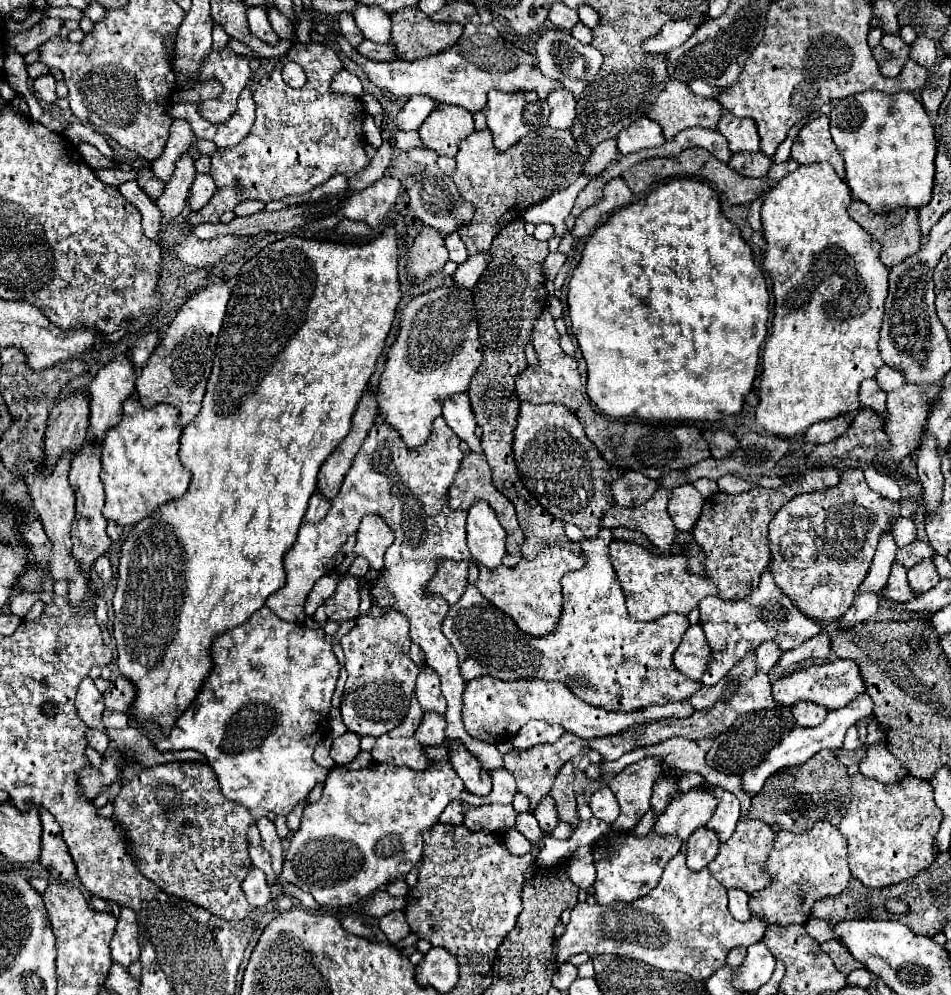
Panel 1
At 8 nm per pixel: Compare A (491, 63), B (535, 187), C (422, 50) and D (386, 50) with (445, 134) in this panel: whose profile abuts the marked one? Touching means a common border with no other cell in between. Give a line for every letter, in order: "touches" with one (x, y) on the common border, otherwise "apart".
A: touches (455, 105)
B: touches (460, 142)
C: apart
D: apart

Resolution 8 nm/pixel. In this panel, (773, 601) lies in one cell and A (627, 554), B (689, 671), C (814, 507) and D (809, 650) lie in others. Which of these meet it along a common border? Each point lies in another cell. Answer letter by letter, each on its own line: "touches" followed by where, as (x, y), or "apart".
A: touches (704, 597)
B: touches (709, 649)
C: touches (787, 595)
D: touches (802, 643)

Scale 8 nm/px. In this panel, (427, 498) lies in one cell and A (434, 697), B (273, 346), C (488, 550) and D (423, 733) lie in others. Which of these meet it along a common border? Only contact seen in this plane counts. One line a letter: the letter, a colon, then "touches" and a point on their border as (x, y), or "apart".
A: touches (439, 686)
B: touches (284, 565)
C: touches (466, 537)
D: touches (445, 726)

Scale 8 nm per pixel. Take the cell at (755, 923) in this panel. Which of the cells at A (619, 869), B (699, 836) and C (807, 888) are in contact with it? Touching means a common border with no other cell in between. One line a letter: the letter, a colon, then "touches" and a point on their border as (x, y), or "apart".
A: touches (650, 891)
B: touches (686, 861)
C: touches (761, 918)

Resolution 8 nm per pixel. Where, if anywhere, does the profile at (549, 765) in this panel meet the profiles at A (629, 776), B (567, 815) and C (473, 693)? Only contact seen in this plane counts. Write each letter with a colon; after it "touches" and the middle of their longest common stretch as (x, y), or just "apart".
A: apart
B: touches (557, 773)
C: touches (576, 735)

